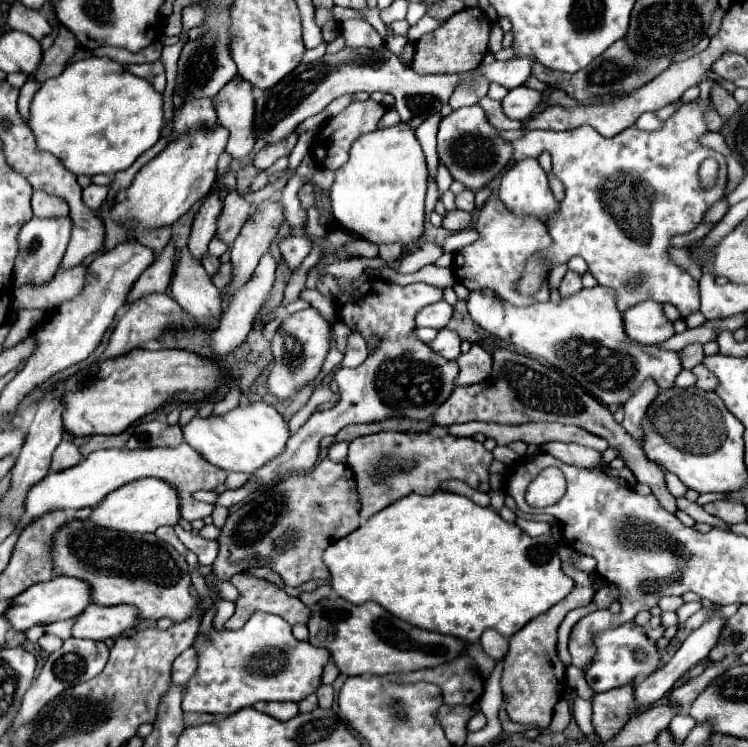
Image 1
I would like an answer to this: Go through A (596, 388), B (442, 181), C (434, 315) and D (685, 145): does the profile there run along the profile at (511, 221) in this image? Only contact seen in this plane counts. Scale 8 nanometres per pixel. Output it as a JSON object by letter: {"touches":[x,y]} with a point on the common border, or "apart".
{"A":{"touches":[506,301]},"B":"apart","C":"apart","D":{"touches":[528,259]}}

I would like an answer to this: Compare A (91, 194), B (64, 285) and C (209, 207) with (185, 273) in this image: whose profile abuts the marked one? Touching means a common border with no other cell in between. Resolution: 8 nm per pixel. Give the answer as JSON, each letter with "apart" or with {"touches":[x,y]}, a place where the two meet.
{"A":"apart","B":"apart","C":{"touches":[192,254]}}

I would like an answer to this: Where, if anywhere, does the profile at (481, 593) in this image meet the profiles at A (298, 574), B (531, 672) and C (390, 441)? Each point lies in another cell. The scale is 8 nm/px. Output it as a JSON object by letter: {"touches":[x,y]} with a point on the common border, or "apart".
{"A":{"touches":[330,543]},"B":{"touches":[552,605]},"C":{"touches":[400,499]}}

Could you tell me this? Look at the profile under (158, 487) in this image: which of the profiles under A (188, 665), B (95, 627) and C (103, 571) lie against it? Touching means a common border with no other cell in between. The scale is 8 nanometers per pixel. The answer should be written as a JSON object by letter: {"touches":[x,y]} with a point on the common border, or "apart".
{"A":"apart","B":"apart","C":{"touches":[118,531]}}

